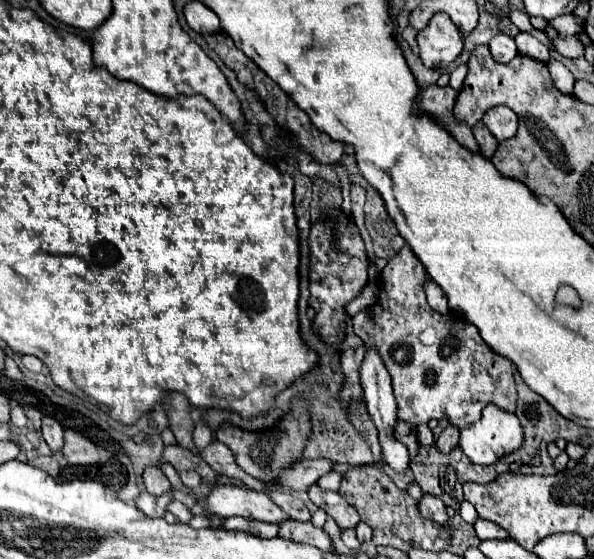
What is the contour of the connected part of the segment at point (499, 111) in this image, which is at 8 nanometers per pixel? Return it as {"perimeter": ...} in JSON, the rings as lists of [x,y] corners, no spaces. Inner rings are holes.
{"perimeter":[[[492,107],[482,121],[498,141],[512,137],[518,131],[518,115],[508,107]]]}

